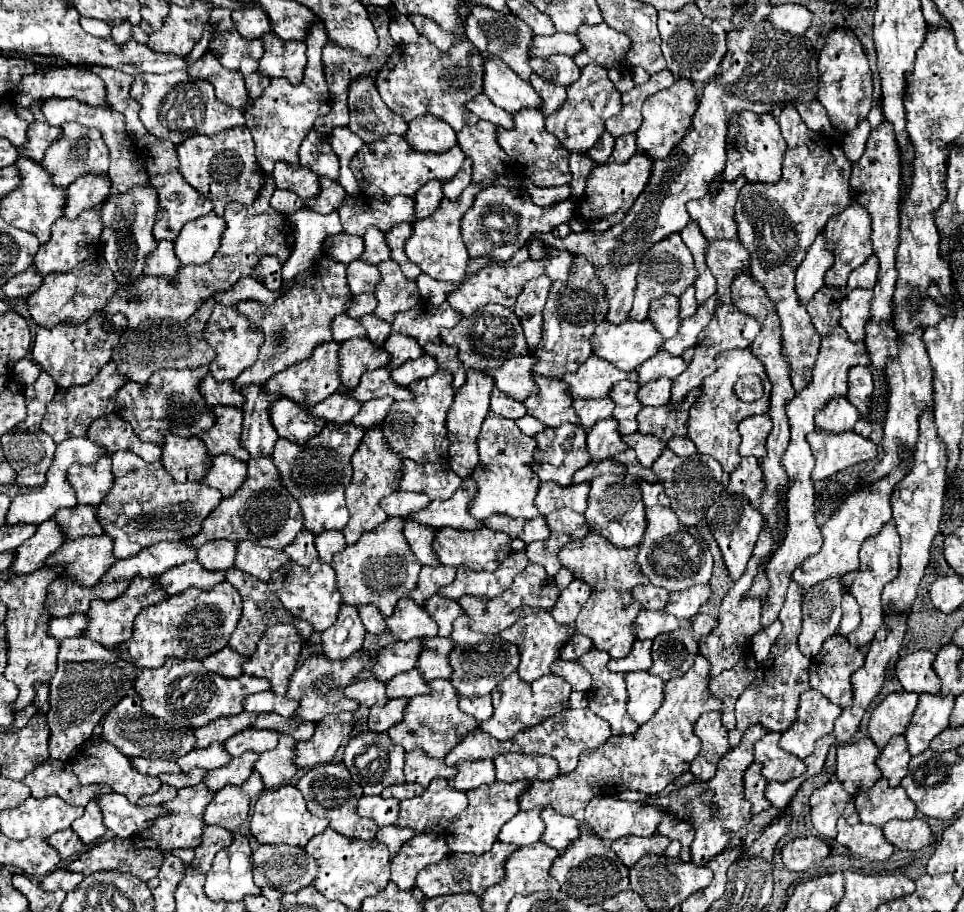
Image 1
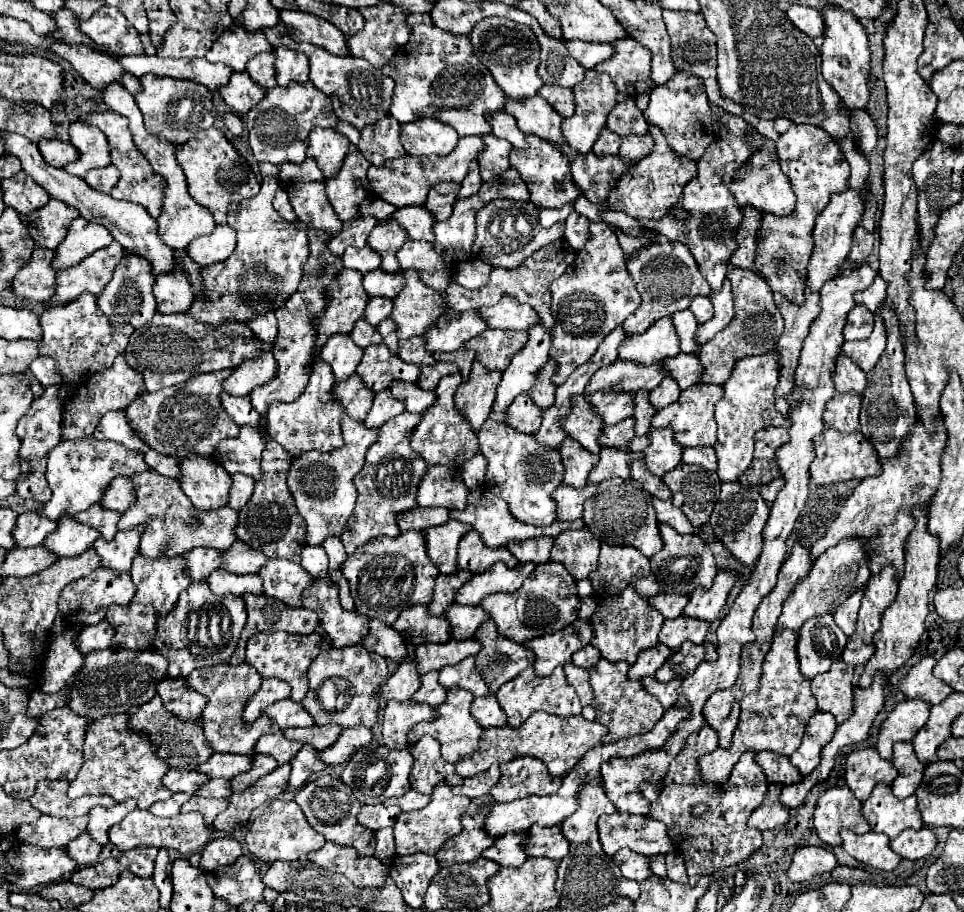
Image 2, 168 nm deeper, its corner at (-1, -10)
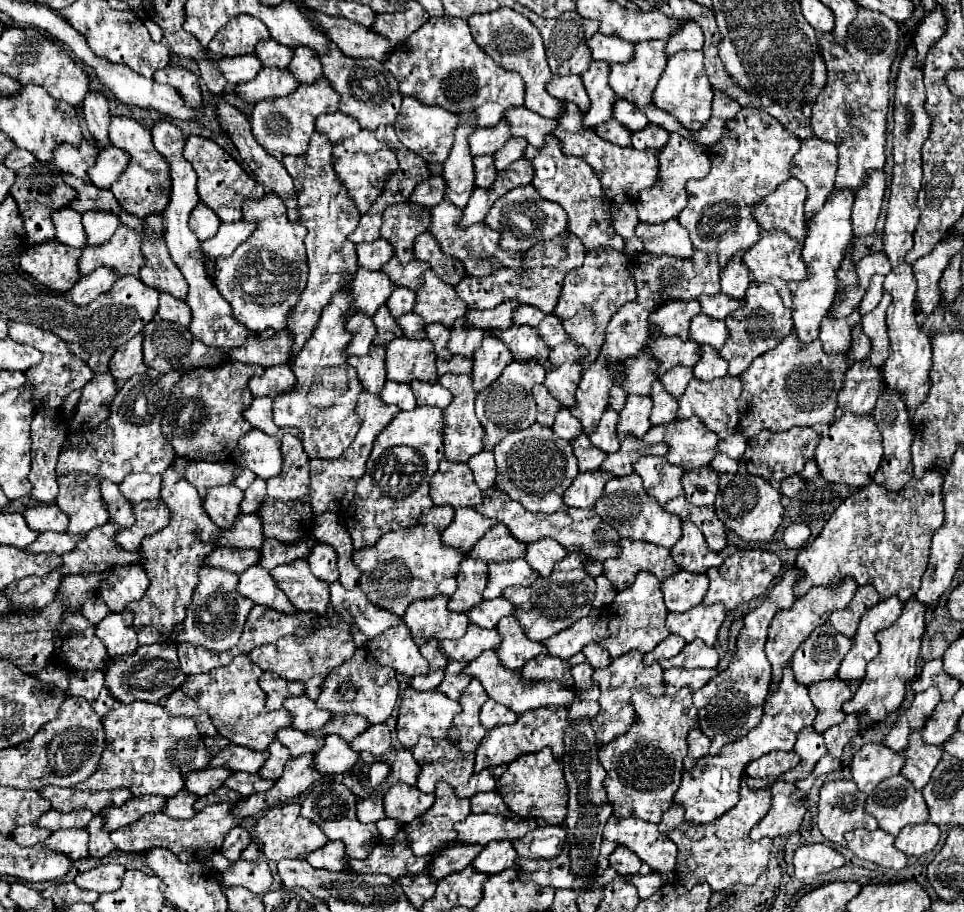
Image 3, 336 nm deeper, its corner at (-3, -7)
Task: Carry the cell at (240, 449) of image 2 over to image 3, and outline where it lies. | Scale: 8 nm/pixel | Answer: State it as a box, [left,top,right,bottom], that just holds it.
[231,429,283,479]

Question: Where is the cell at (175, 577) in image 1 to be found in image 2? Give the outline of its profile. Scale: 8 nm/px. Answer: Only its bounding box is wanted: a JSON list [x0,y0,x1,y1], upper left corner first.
[207,570,261,596]

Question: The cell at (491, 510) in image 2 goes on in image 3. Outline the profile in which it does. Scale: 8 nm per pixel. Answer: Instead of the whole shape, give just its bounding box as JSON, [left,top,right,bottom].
[479,487,619,561]

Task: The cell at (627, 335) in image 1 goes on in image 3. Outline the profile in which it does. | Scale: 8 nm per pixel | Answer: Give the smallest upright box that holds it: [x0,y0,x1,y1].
[651,301,701,341]

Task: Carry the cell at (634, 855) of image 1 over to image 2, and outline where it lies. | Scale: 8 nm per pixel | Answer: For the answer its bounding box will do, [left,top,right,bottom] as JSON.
[613,850,651,882]

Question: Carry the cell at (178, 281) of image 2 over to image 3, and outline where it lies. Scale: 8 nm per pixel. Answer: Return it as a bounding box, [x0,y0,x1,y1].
[159,297,191,327]

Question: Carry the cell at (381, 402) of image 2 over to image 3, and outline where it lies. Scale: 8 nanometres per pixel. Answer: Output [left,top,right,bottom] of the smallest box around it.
[381,381,417,411]

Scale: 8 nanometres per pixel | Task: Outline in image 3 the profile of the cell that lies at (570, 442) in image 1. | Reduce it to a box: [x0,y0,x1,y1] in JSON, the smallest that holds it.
[573,435,607,473]

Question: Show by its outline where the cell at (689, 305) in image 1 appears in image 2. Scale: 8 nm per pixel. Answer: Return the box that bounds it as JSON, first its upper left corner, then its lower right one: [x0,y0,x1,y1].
[689,296,713,324]

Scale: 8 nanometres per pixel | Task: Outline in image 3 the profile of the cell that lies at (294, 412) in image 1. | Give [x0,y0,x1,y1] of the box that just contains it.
[273,275,363,459]

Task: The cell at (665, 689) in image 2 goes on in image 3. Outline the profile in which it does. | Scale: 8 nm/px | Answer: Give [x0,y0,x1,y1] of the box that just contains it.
[665,669,717,695]

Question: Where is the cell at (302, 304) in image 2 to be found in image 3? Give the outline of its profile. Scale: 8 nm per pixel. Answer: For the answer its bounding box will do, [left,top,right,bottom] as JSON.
[283,133,361,353]

